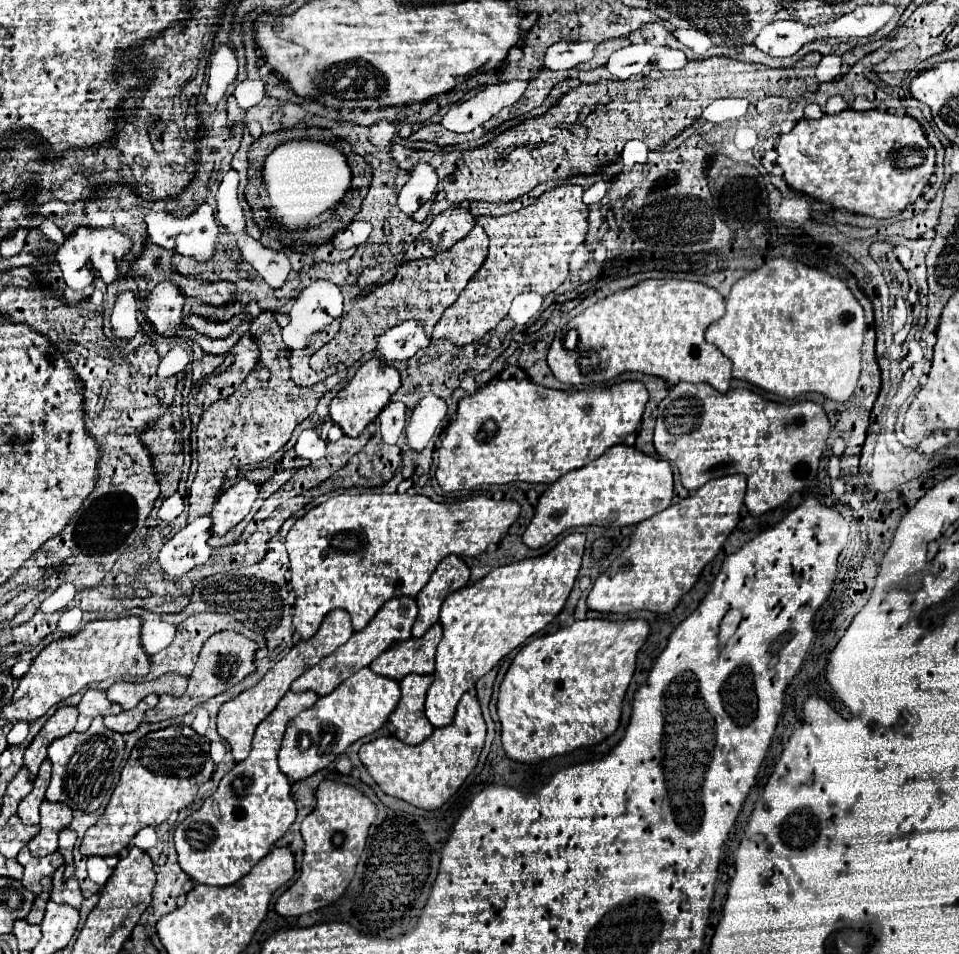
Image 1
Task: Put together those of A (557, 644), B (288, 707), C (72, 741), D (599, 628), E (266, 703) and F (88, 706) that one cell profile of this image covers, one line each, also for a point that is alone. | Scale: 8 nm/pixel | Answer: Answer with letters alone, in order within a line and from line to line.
A D
B
C
E
F

